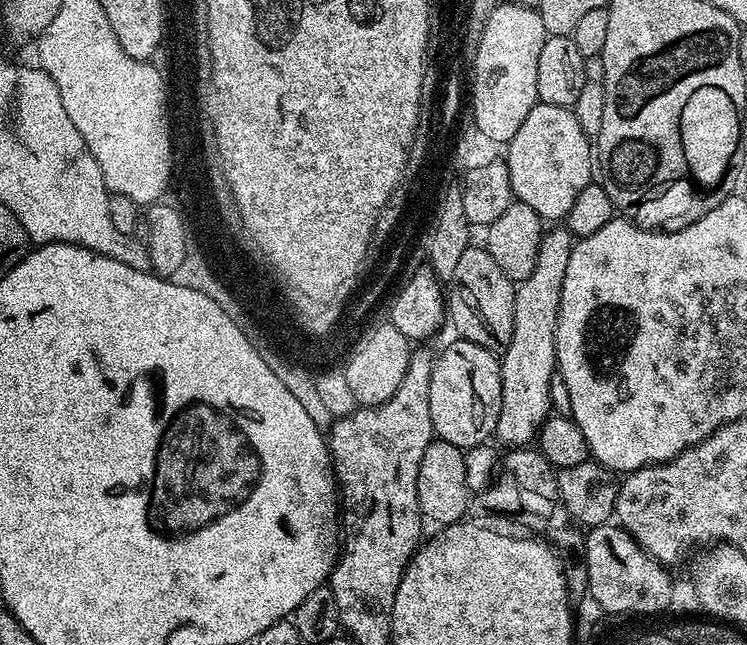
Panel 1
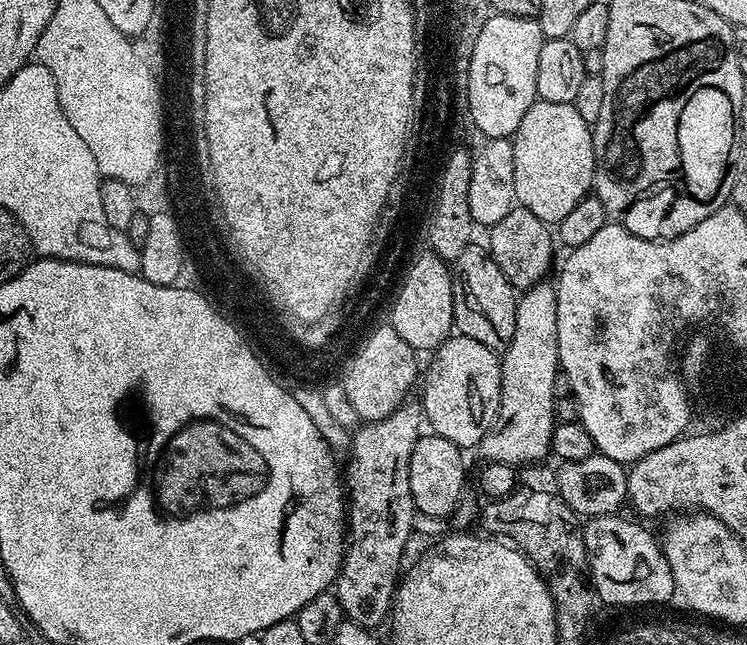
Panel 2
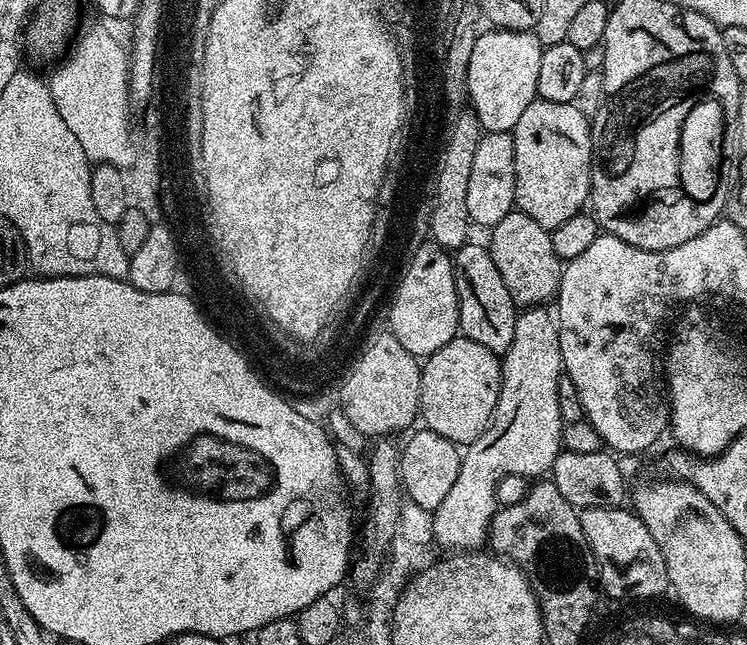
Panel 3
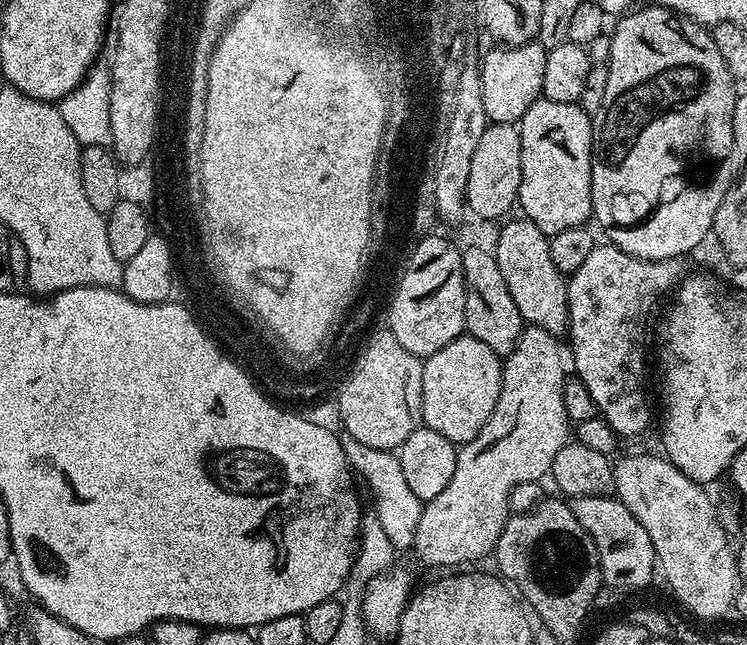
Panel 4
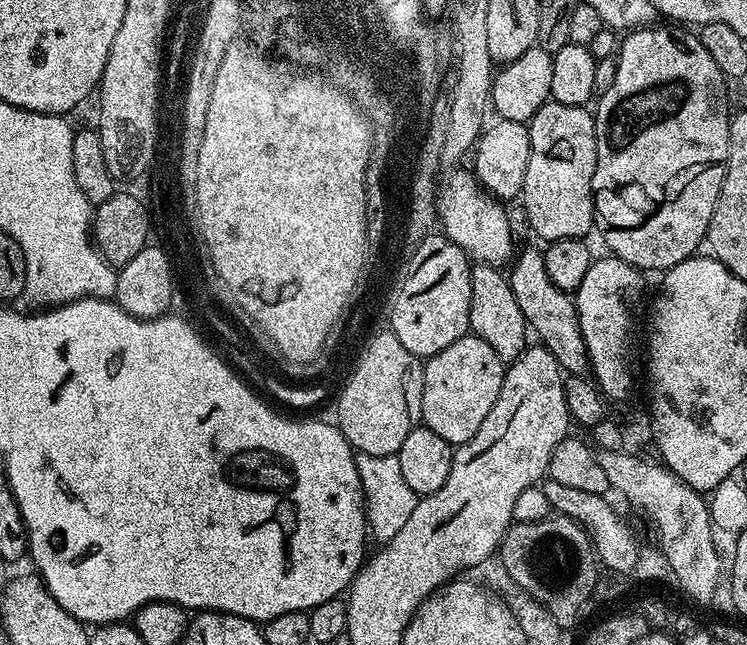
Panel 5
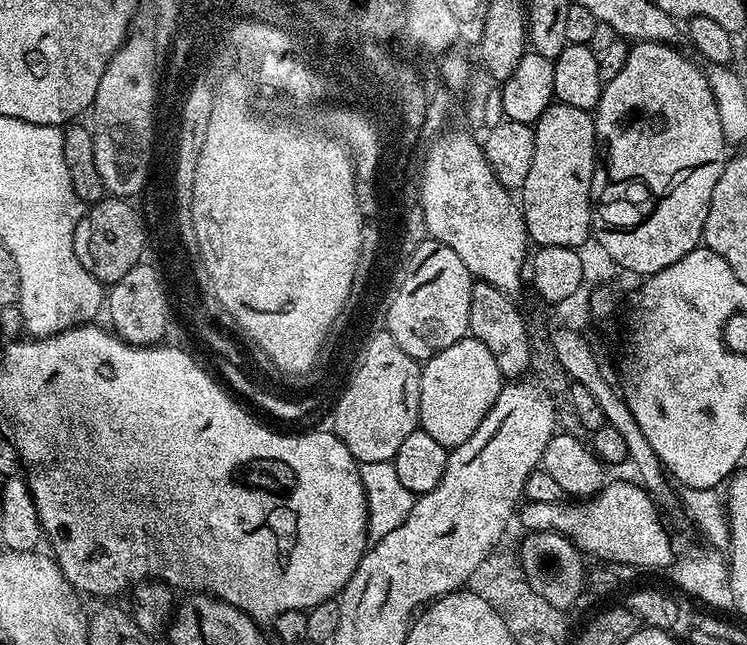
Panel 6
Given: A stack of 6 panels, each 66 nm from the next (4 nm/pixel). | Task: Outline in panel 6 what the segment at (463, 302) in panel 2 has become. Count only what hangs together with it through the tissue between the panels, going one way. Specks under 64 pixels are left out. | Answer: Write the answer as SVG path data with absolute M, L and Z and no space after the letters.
M476 282L470 294L470 322L468 330L471 339L482 342L494 354L498 362L501 377L509 381L519 380L532 364L532 340L528 337L528 328L524 325L524 316L520 313L517 301L511 296L502 294L498 286Z

